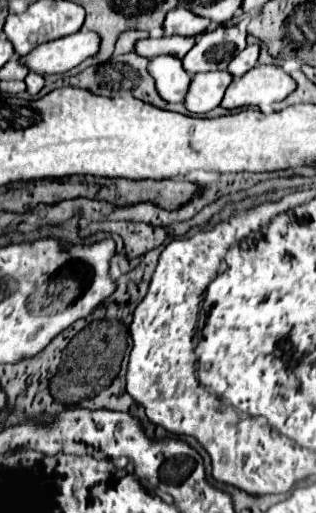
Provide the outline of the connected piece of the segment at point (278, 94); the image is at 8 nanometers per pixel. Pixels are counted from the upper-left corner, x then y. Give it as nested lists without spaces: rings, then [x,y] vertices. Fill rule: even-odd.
[[[258,65],[254,69],[250,69],[246,75],[236,77],[230,87],[226,89],[226,95],[222,99],[222,107],[226,109],[236,109],[236,107],[246,107],[246,105],[270,105],[270,103],[278,103],[284,101],[290,93],[296,91],[296,81],[280,67],[280,65]]]

